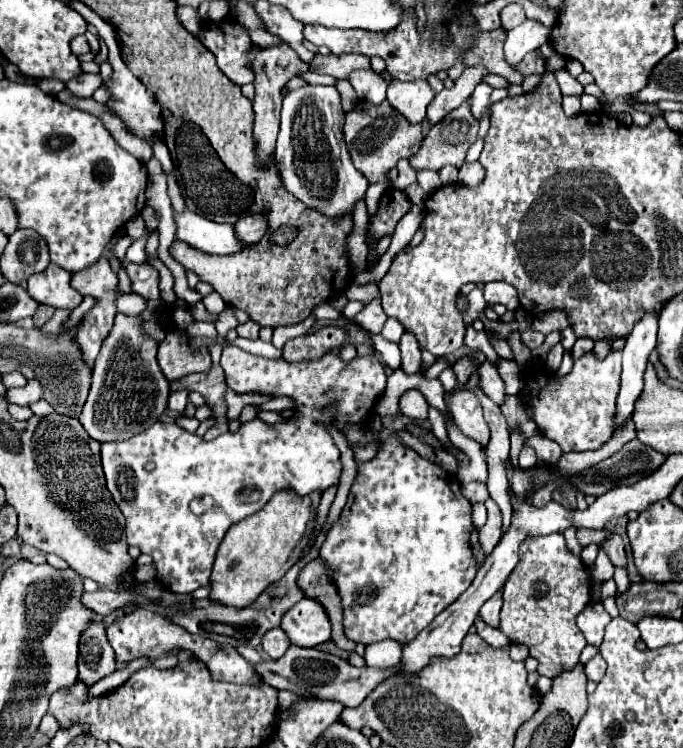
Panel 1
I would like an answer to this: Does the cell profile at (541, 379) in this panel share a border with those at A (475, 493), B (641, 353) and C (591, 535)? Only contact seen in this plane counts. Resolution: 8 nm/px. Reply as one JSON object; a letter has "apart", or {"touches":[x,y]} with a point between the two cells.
{"A":"apart","B":{"touches":[618,390]},"C":"apart"}

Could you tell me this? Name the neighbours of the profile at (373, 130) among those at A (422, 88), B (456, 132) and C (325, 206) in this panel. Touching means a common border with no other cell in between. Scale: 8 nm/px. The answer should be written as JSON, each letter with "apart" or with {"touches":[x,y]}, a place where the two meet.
{"A":{"touches":[401,113]},"B":{"touches":[419,148]},"C":{"touches":[349,152]}}

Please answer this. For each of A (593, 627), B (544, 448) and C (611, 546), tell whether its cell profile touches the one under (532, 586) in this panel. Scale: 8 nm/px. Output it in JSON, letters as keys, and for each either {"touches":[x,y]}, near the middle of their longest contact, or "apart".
{"A":{"touches":[578,626]},"B":"apart","C":"apart"}

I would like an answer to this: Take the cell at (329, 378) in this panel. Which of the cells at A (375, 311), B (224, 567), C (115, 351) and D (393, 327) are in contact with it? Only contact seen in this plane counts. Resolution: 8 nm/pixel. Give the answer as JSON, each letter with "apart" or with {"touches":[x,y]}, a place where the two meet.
{"A":"apart","B":{"touches":[252,514]},"C":{"touches":[132,436]},"D":"apart"}

